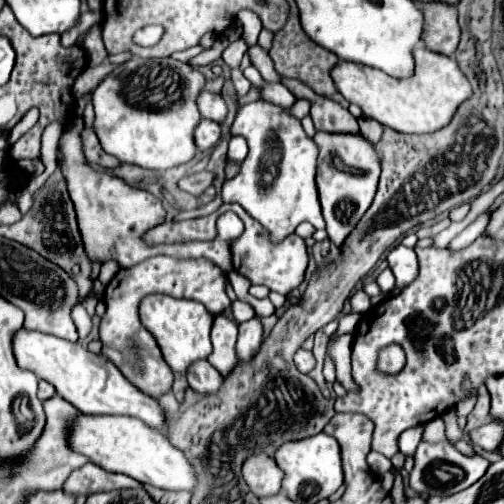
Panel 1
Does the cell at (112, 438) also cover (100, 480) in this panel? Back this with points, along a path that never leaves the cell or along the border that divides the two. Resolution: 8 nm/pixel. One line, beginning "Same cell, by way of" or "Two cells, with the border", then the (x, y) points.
Two cells, with the border (91, 462), (110, 473), (119, 473), (133, 477), (136, 481), (143, 483), (143, 485)

